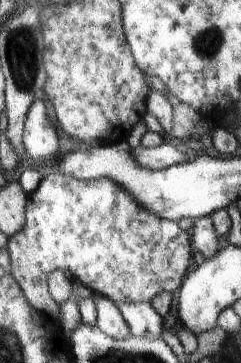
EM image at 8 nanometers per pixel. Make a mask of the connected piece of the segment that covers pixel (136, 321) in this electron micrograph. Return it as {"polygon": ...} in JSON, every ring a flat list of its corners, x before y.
{"polygon":[[116,303,133,336,159,340,162,336,162,317,156,306,149,303]]}

